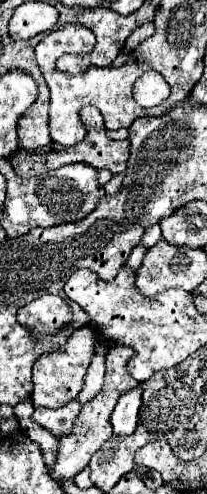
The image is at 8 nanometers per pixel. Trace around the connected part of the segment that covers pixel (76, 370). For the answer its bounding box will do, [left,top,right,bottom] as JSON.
[31,326,95,408]

